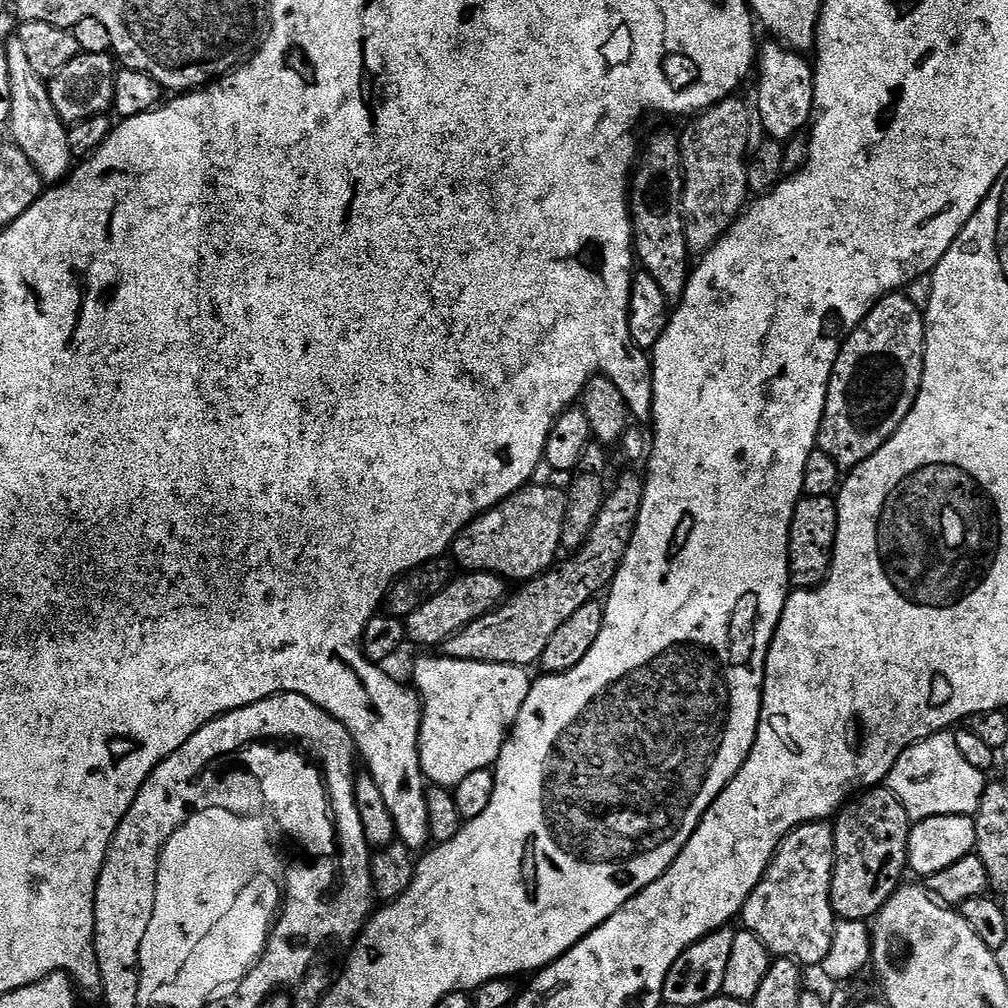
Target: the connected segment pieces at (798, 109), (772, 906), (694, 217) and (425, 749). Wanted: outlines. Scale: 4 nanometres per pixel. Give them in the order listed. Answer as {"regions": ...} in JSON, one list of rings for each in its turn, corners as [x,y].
{"regions":[[[[779,42],[771,43],[761,43],[758,48],[760,93],[756,96],[754,112],[762,122],[767,139],[785,142],[809,127],[814,106],[814,68],[791,48]]],[[[828,822],[815,824],[800,824],[784,837],[784,841],[777,846],[768,868],[764,871],[764,879],[758,882],[751,894],[746,898],[742,913],[743,927],[752,932],[772,953],[773,957],[781,960],[794,960],[801,966],[820,964],[832,955],[834,930],[837,917],[830,902],[832,889],[832,871],[836,861],[836,847],[834,846],[833,825]]],[[[736,99],[723,100],[713,108],[699,113],[694,120],[696,125],[692,128],[693,136],[688,132],[679,133],[678,136],[680,170],[684,178],[680,213],[684,219],[684,237],[688,243],[688,251],[692,254],[709,252],[744,211],[750,196],[746,163],[750,156],[750,108]]],[[[424,654],[412,668],[411,683],[419,695],[420,703],[424,705],[420,723],[420,765],[425,777],[433,785],[451,790],[458,782],[462,782],[462,778],[474,774],[474,770],[492,768],[495,765],[508,733],[516,724],[522,702],[526,702],[532,680],[527,676],[529,673],[518,666],[462,662],[451,660],[443,654],[432,655],[436,654]]]]}

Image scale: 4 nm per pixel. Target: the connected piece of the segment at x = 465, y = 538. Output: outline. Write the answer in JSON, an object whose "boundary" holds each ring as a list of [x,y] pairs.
{"boundary":[[[537,482],[529,483],[527,486],[517,490],[512,496],[506,497],[501,504],[496,504],[491,510],[481,514],[478,519],[470,521],[470,523],[456,535],[456,541],[453,542],[450,549],[451,555],[454,557],[455,563],[459,565],[459,567],[461,564],[461,569],[469,572],[489,572],[490,574],[499,576],[500,579],[505,582],[511,582],[511,580],[516,580],[515,582],[527,582],[534,579],[535,576],[543,576],[549,568],[557,563],[558,555],[556,556],[556,552],[559,553],[561,551],[560,539],[562,538],[563,518],[566,506],[565,493],[561,490],[559,492],[556,486],[540,485]]]}

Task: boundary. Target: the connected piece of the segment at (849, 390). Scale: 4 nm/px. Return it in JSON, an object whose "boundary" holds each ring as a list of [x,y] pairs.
{"boundary":[[[889,294],[871,308],[866,314],[866,318],[854,331],[844,340],[843,346],[840,348],[838,358],[832,363],[832,377],[828,383],[828,393],[826,394],[826,406],[822,414],[822,422],[820,423],[820,433],[816,435],[816,443],[819,451],[830,454],[830,458],[834,458],[834,462],[842,470],[851,470],[856,468],[862,462],[866,462],[866,458],[870,458],[886,443],[890,437],[896,433],[898,426],[906,418],[906,414],[910,414],[910,410],[916,401],[916,395],[920,389],[922,382],[922,370],[924,369],[924,314],[921,309],[914,306],[914,302],[910,302],[907,295]]]}

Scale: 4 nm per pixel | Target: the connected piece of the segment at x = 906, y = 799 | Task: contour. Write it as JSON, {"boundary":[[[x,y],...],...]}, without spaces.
{"boundary":[[[951,731],[936,732],[930,738],[911,744],[894,762],[886,787],[906,806],[906,814],[913,822],[936,815],[964,815],[975,817],[978,802],[982,802],[985,773],[980,772],[958,751],[958,742]]]}

